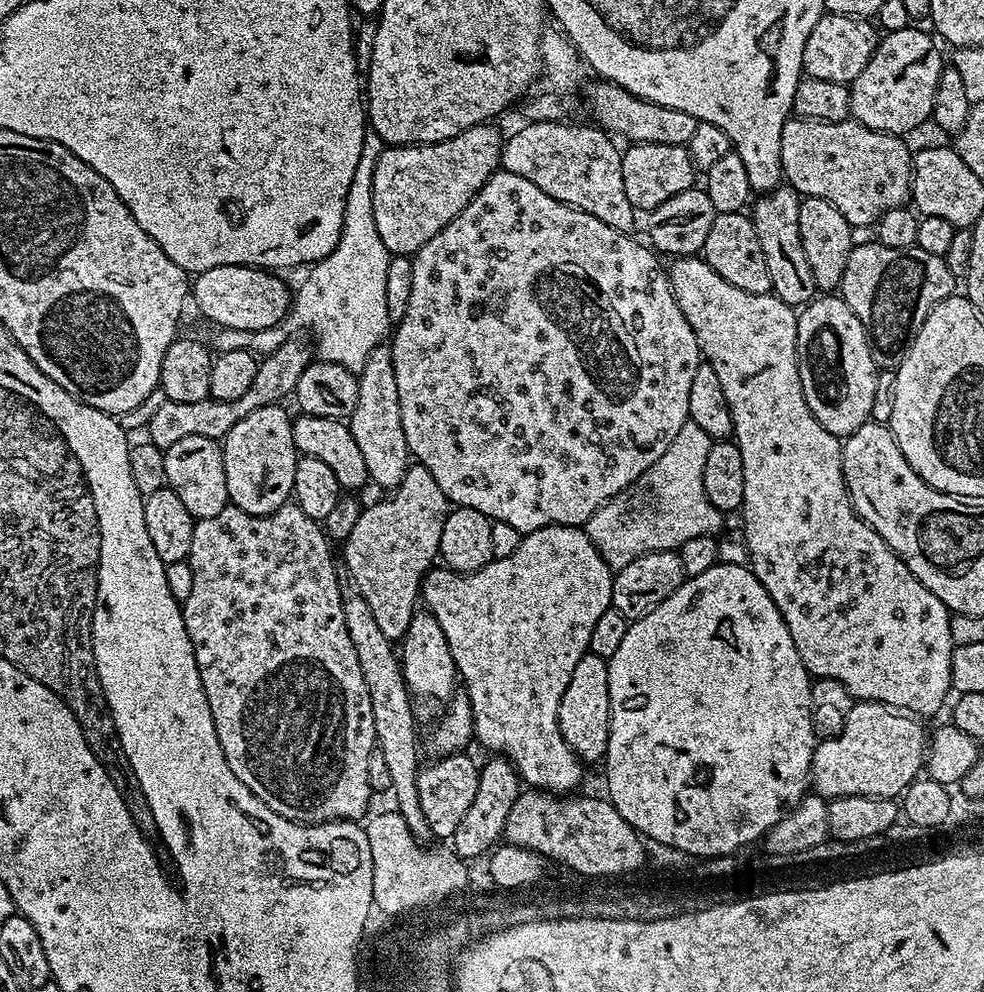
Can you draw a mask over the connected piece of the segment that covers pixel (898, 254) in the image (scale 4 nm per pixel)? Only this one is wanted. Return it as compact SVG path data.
M879 242L855 245L846 258L839 295L862 322L872 360L880 370L892 370L904 361L922 322L947 296L957 291L957 277L950 274L943 256L926 254L915 246L891 249Z

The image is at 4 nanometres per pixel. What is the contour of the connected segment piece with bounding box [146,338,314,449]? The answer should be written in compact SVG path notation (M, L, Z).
M289 338L276 351L265 355L257 365L255 379L250 387L242 394L242 398L230 400L216 400L212 397L199 402L174 402L167 399L157 409L149 420L146 434L149 434L149 443L166 449L188 437L210 437L215 440L223 439L230 429L238 424L247 414L253 413L262 406L279 403L283 397L288 397L295 391L302 372L311 364L314 352L311 345L302 341L302 338Z

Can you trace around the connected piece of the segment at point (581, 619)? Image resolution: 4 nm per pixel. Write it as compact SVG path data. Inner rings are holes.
M551 524L545 528L539 528L527 533L521 539L518 550L501 560L493 558L486 567L478 569L477 572L453 572L447 566L436 566L424 577L422 585L422 604L427 611L438 618L438 626L442 626L442 634L446 634L446 642L450 646L450 654L456 663L456 671L462 681L463 691L468 697L472 707L472 730L475 743L489 748L489 753L499 754L503 759L510 760L516 771L520 773L521 781L525 785L536 790L543 790L553 794L568 794L580 784L584 776L585 765L566 746L566 742L560 733L558 722L558 710L562 702L562 694L566 694L566 686L570 686L570 674L574 674L574 666L578 666L578 658L582 658L588 651L590 634L602 614L612 607L612 578L614 572L598 554L594 542L590 542L587 531L583 527L570 524Z

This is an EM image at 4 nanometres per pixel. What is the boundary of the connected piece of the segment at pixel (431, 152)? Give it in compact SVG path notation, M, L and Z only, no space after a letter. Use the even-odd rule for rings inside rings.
M491 123L475 124L462 130L454 138L443 140L437 144L402 144L385 147L384 153L374 166L374 222L378 226L378 234L382 234L382 246L392 256L412 256L438 230L442 230L455 216L467 206L474 194L482 190L482 186L501 167L501 156L505 137L500 136Z

